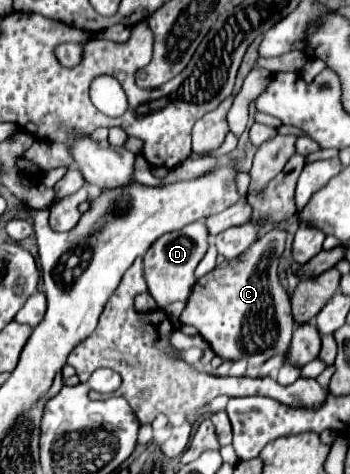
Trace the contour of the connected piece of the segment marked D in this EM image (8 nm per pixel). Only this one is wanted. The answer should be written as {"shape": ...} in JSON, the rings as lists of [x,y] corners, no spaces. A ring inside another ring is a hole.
{"shape":[[[195,221],[191,225],[185,225],[179,231],[173,231],[173,233],[167,233],[167,235],[159,237],[149,247],[149,251],[143,257],[143,261],[145,261],[145,279],[147,279],[147,285],[149,285],[149,293],[153,295],[155,303],[159,307],[167,307],[173,301],[187,301],[187,297],[191,295],[193,283],[195,283],[193,271],[209,249],[207,237],[209,237],[209,231],[207,231],[205,223]]]}

